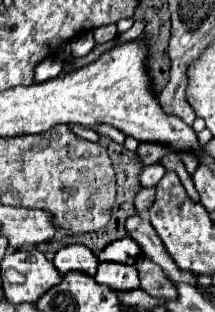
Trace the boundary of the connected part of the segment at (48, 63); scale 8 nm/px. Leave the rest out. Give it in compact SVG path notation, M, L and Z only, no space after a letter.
M47 57L43 63L39 63L35 67L35 81L41 83L41 81L49 81L53 77L59 77L63 73L63 61L59 63L57 59L53 57Z

